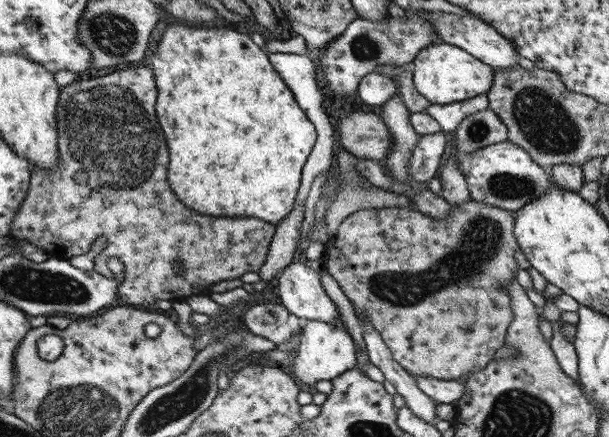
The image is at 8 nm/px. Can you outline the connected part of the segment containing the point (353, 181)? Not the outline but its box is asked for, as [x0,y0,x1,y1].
[323,148,414,240]

